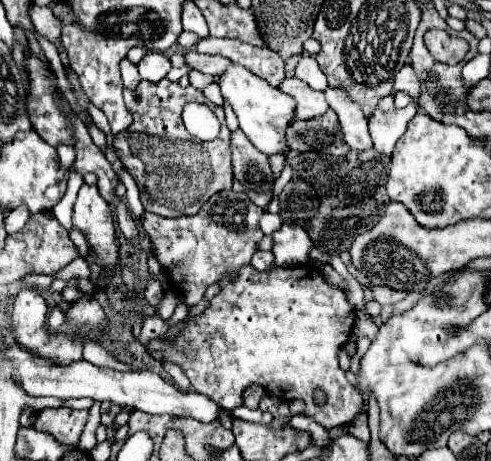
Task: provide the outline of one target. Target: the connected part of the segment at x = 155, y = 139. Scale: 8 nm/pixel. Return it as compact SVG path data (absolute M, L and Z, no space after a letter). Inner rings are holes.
M170 79L158 83L142 81L134 91L124 89L126 107L134 111L134 123L114 137L114 151L124 163L126 171L134 177L140 189L140 199L146 211L162 217L196 215L200 207L218 191L232 189L232 165L230 165L230 129L224 121L222 107L210 103L202 91L194 87L180 87ZM190 101L208 105L222 127L216 139L200 141L192 137L182 123L182 107Z

